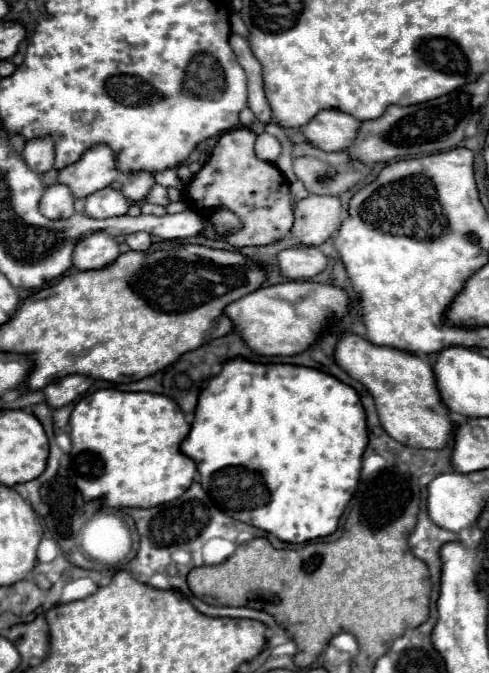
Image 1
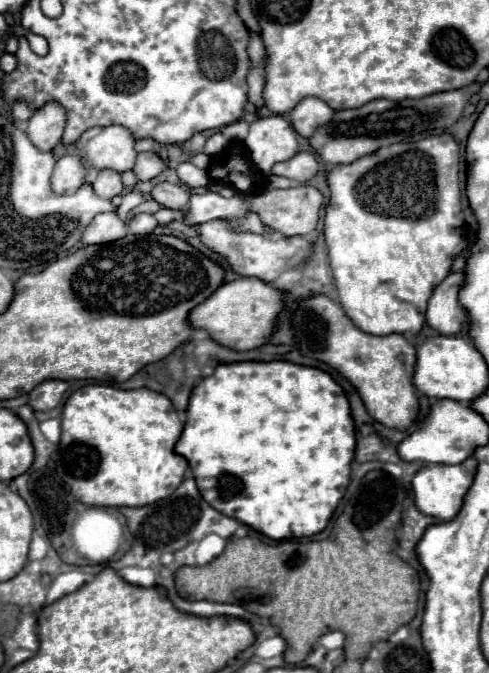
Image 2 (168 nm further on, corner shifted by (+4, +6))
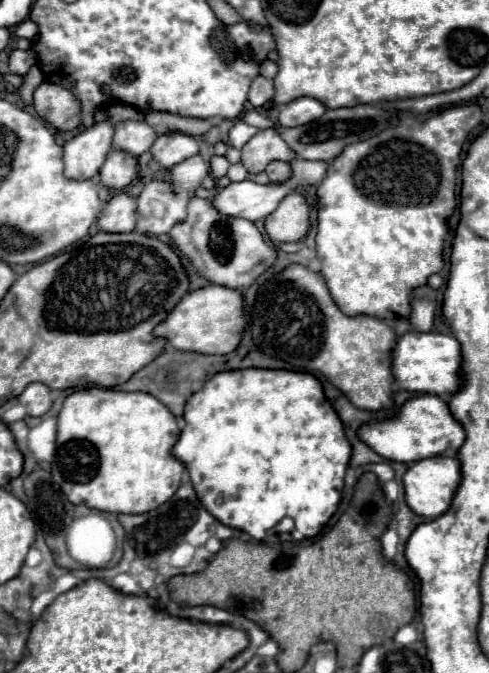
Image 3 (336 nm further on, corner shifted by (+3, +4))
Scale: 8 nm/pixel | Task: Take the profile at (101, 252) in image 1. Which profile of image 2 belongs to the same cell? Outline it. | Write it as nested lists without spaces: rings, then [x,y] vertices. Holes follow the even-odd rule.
[[[116,211],[112,213],[98,213],[92,223],[86,227],[82,235],[82,245],[100,245],[118,241],[128,233],[128,225]]]

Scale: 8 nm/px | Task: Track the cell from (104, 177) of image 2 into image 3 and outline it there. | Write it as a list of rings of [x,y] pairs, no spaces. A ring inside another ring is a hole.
[[[111,151],[99,171],[99,181],[115,191],[127,189],[135,181],[137,159],[123,151]]]

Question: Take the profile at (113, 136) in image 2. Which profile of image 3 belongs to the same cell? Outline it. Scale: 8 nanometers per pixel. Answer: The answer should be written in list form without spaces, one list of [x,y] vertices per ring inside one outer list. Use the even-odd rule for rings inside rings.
[[[121,121],[115,123],[113,133],[113,151],[125,151],[133,157],[149,151],[157,133],[145,121]]]

